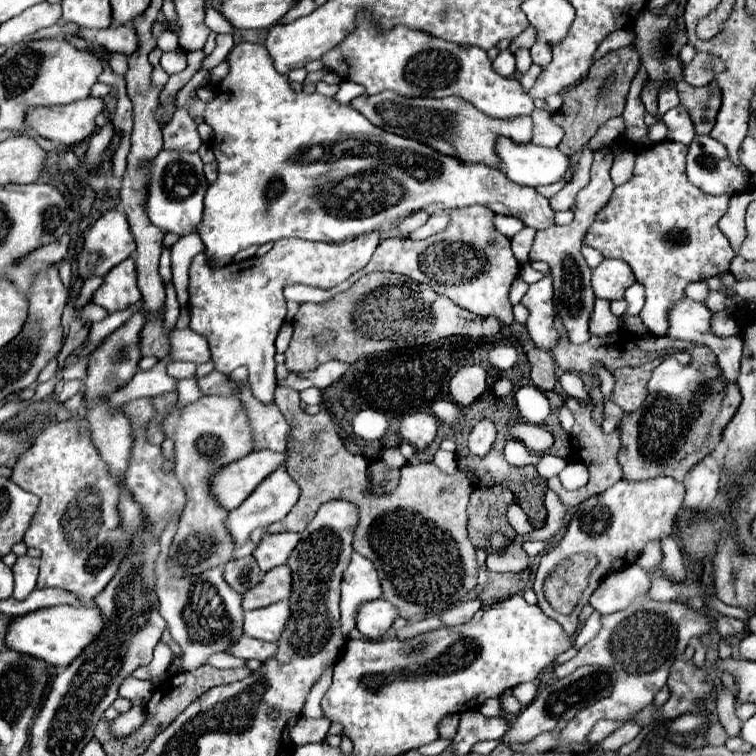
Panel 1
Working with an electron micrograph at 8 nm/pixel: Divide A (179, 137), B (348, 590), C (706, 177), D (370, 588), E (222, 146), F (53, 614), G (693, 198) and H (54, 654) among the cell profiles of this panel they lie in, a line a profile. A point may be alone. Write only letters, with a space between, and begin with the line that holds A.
A
B D
C
E
F H
G

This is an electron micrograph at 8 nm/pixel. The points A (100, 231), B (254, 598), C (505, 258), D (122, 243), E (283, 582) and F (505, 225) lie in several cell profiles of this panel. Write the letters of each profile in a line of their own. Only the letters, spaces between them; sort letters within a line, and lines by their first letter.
A D
B E
C
F

